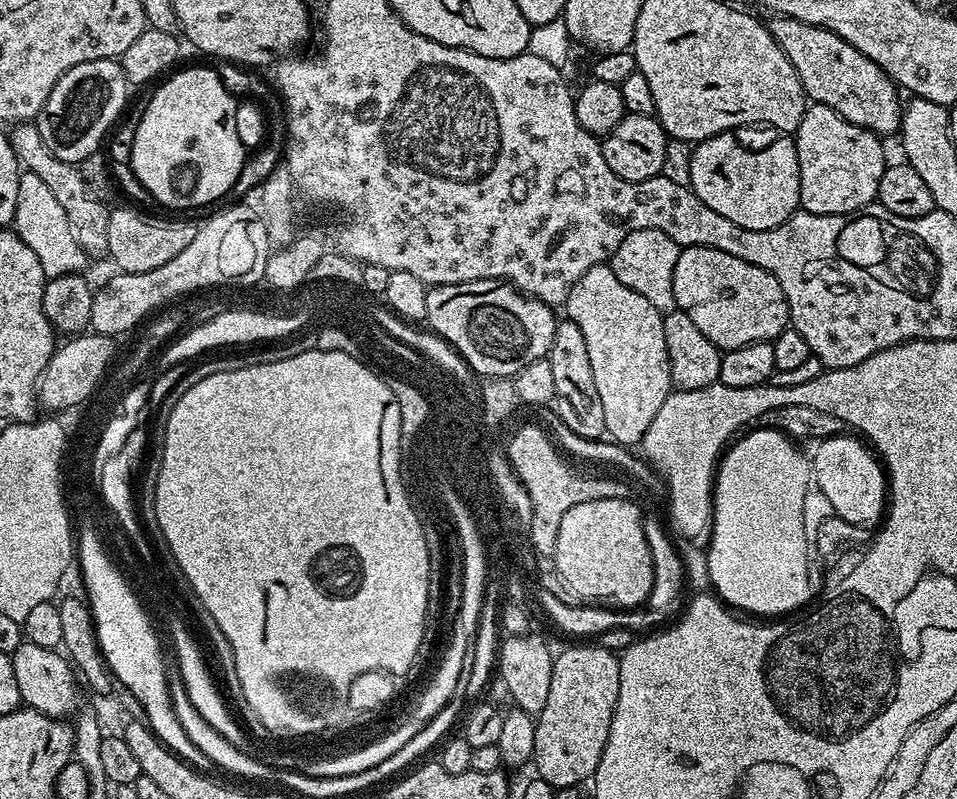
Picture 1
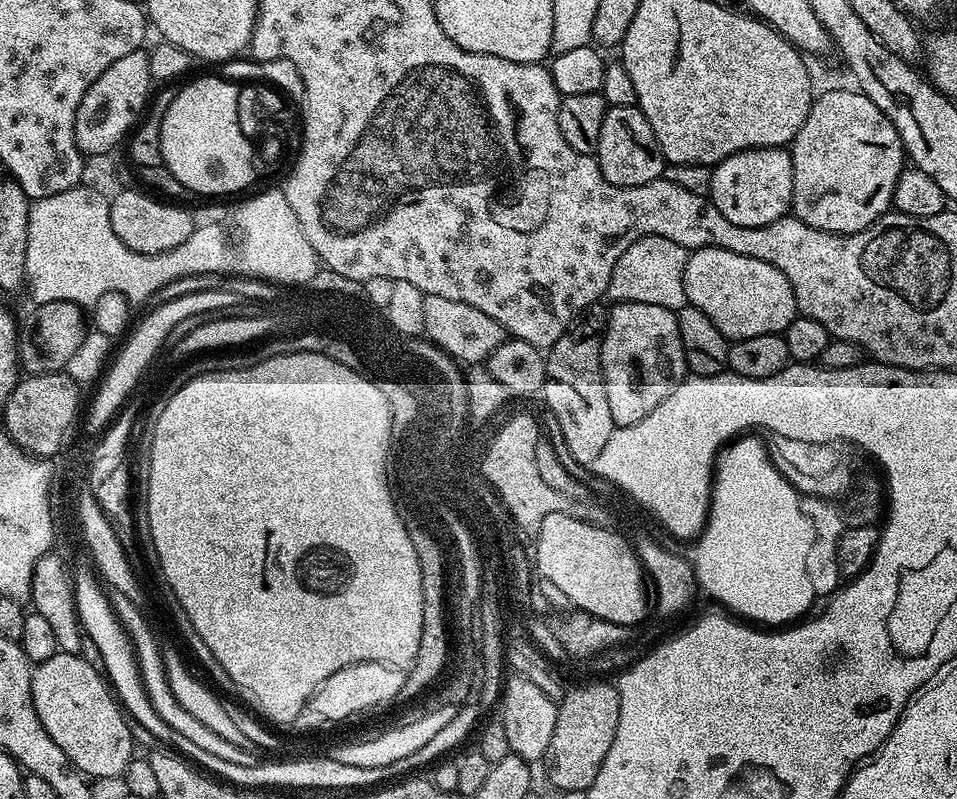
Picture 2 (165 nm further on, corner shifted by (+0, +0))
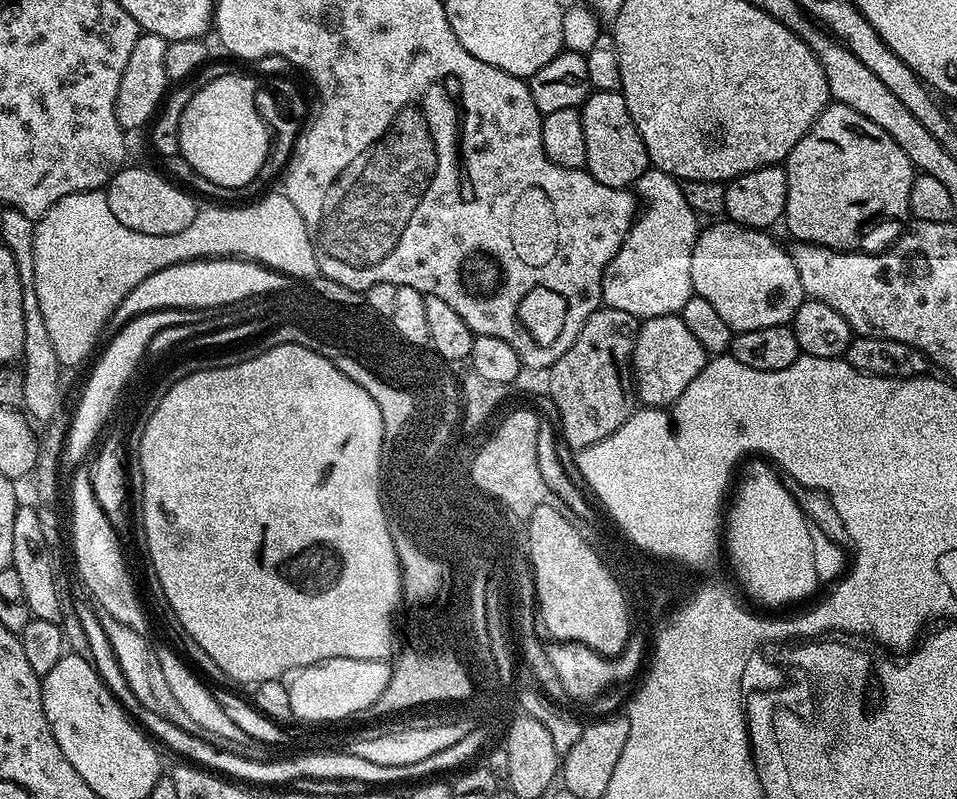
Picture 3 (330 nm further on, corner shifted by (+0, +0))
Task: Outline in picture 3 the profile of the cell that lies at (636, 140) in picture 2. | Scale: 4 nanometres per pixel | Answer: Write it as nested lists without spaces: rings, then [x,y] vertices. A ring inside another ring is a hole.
[[[592,90],[578,108],[586,137],[586,170],[602,186],[631,189],[650,167],[648,151],[630,118],[623,92]]]

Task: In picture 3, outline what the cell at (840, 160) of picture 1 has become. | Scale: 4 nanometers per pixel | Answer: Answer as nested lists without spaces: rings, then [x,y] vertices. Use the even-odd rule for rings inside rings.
[[[829,103],[822,114],[818,114],[798,146],[790,150],[786,171],[788,189],[782,224],[788,227],[793,241],[817,244],[823,248],[856,250],[861,247],[860,239],[867,228],[883,220],[900,220],[909,215],[910,186],[914,179],[910,158],[906,158],[902,146],[898,146],[882,126],[874,126],[870,118],[862,118],[858,110],[850,110],[850,106],[845,104]]]

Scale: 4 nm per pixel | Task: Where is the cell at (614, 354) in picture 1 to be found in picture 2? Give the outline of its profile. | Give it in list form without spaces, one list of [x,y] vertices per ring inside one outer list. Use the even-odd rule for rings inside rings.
[[[616,302],[608,312],[608,323],[604,326],[600,365],[606,382],[606,399],[610,402],[610,418],[617,428],[642,422],[658,402],[662,402],[675,390],[677,383],[686,376],[682,334],[678,334],[676,312],[671,308],[650,306],[646,302]]]

